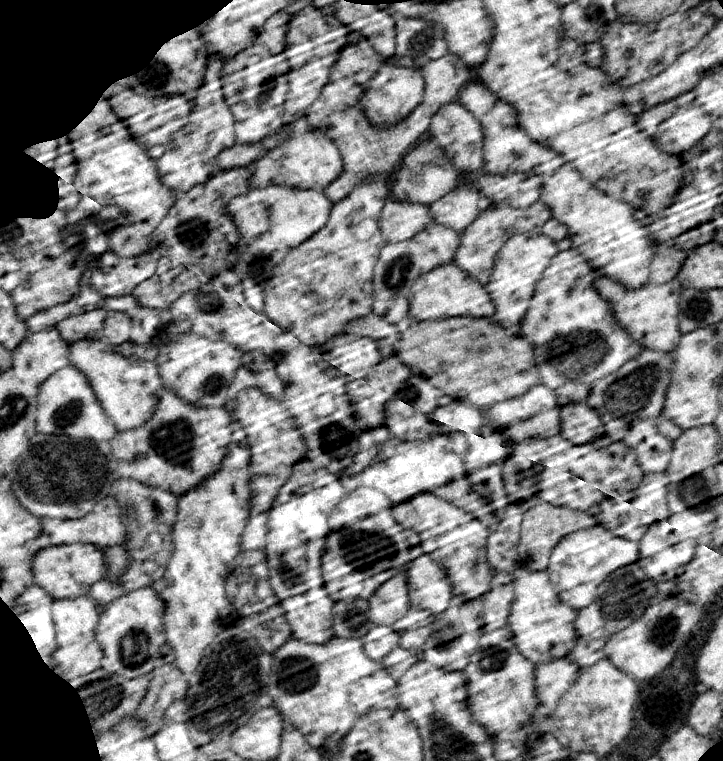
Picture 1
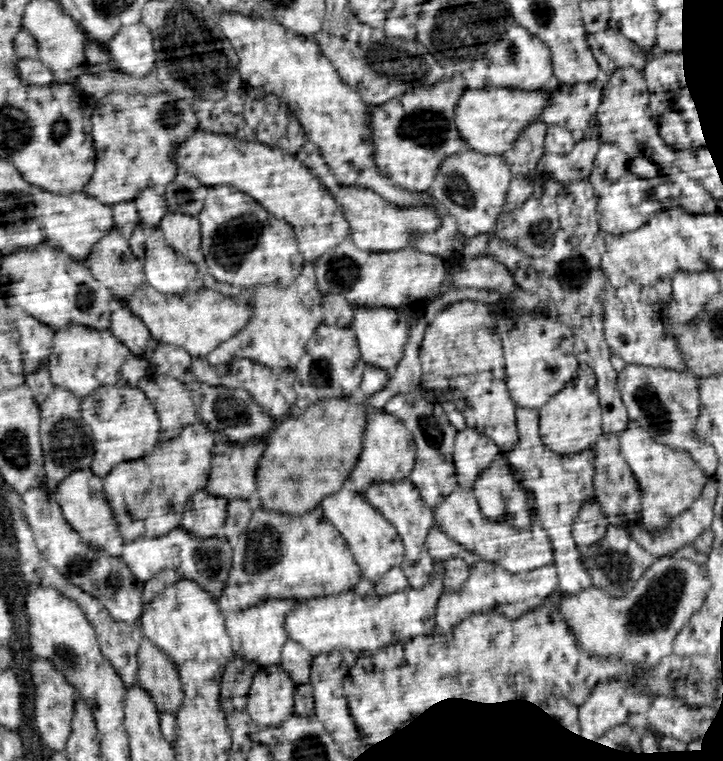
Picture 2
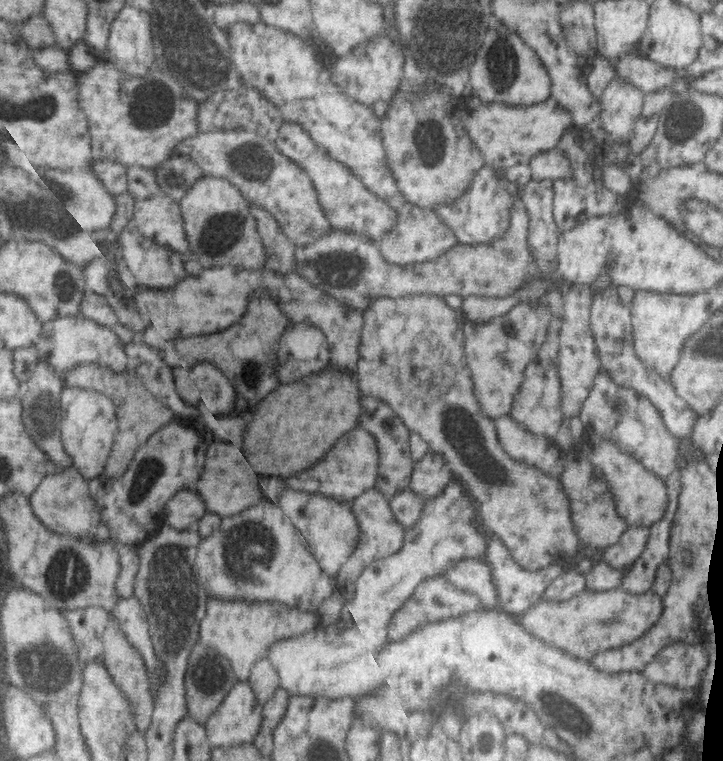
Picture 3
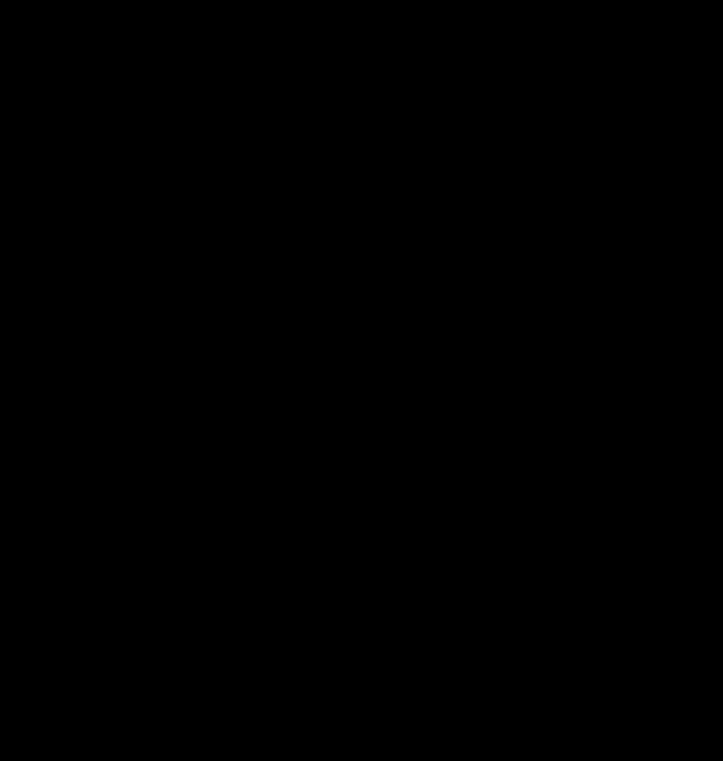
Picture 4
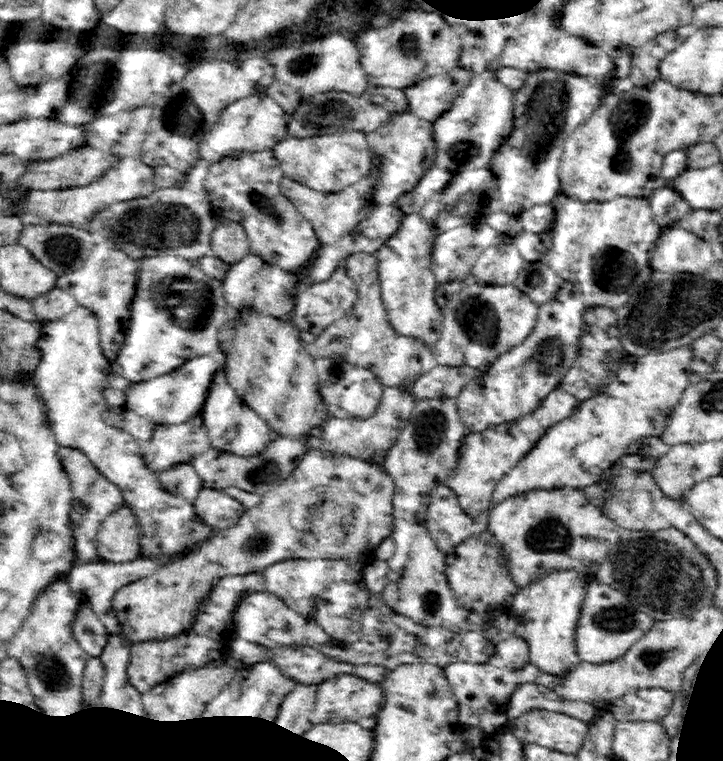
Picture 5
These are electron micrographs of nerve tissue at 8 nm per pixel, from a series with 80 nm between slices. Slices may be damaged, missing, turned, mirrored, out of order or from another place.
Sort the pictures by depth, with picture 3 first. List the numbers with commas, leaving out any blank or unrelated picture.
3, 5, 1, 2

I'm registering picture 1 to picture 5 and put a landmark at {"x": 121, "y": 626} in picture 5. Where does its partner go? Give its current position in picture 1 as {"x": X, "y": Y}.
{"x": 400, "y": 65}

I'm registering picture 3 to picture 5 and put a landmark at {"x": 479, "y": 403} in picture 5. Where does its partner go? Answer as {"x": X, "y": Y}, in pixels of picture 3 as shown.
{"x": 298, "y": 225}

